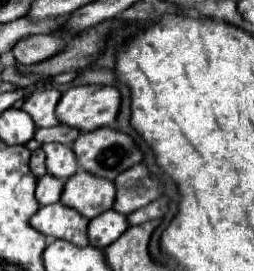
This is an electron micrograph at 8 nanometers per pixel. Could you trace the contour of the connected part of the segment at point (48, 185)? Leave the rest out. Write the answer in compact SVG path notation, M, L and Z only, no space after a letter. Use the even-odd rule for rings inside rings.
M46 174L38 180L38 186L36 186L36 200L46 206L46 204L54 204L60 200L62 196L62 188L64 188L64 182L62 180L56 180L56 176L52 174Z

